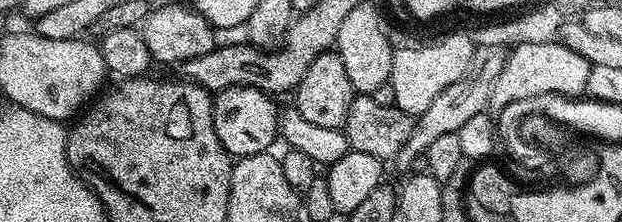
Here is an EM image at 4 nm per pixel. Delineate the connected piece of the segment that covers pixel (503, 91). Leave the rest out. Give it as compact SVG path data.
M561 42L524 44L515 47L507 55L506 65L496 78L489 107L499 110L514 106L522 98L544 94L546 91L554 91L562 96L581 97L586 90L590 66L579 52Z

